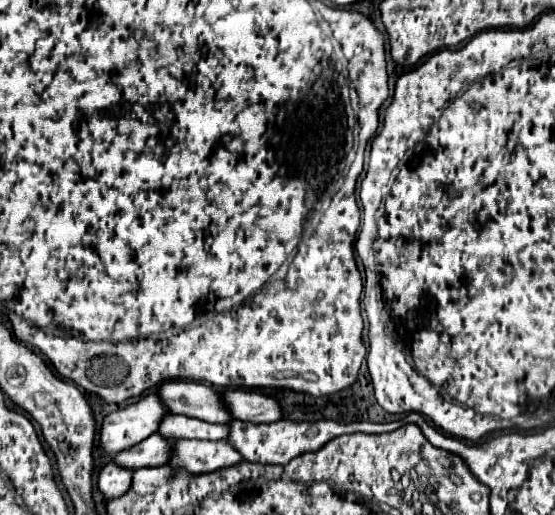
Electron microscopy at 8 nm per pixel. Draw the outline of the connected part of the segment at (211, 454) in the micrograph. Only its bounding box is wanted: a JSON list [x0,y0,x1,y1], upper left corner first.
[169,439,243,473]

